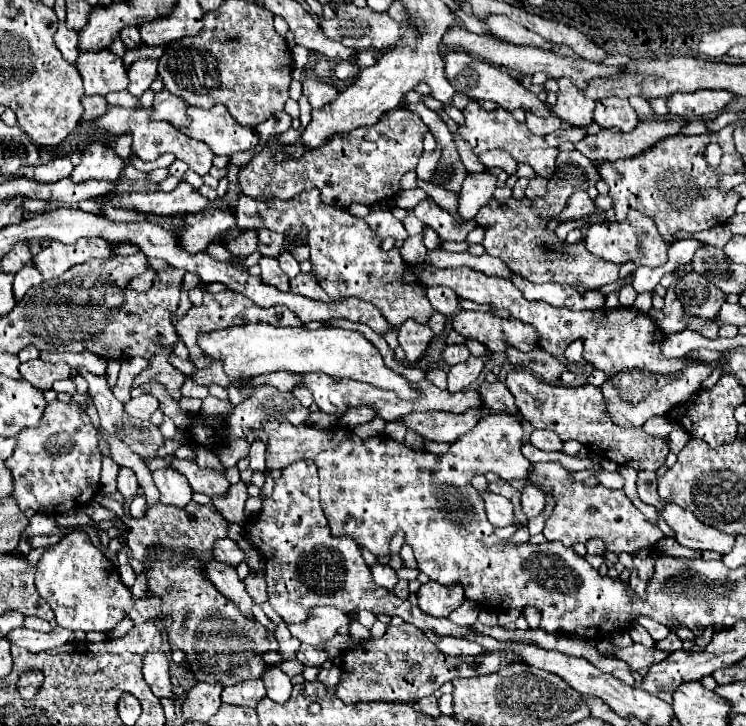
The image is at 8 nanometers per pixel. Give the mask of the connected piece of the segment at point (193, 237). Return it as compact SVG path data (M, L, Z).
M228 165L228 191L224 197L218 197L216 201L212 201L204 211L196 215L186 215L178 235L180 235L180 243L182 249L190 251L190 253L198 253L204 251L210 243L214 243L218 239L218 235L230 227L236 227L236 219L234 219L234 205L238 201L238 197L242 195L240 185L238 185L238 165Z

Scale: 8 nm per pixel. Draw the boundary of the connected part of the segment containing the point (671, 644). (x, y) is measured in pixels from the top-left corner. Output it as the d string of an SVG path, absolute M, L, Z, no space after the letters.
M670 633L666 639L662 639L662 641L658 641L656 645L654 645L658 651L666 651L666 653L674 653L674 651L678 651L678 649L682 649L682 639L676 635L676 633Z

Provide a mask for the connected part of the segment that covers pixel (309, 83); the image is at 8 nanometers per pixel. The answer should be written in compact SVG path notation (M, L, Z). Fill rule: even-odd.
M306 77L302 81L302 85L304 85L302 87L302 95L310 101L312 109L324 107L326 103L334 101L336 95L338 95L338 89L334 85L328 85L328 83L324 83L320 79L314 79L314 77Z

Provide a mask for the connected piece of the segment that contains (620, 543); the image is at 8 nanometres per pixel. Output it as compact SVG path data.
M532 463L528 469L528 481L544 491L544 495L554 497L552 515L546 519L542 535L546 541L560 541L566 547L576 543L586 543L590 539L600 539L604 547L616 555L620 553L636 553L640 549L654 549L664 533L652 525L640 509L626 497L624 491L614 491L604 485L588 487L582 481L574 481L570 471L564 469L560 463Z

